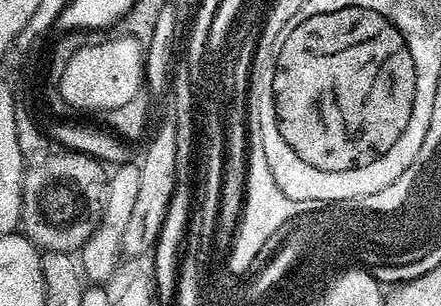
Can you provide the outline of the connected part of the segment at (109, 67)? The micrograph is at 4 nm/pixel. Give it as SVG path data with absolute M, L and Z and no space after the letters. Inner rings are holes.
M117 34L114 40L98 39L71 54L59 81L64 103L100 114L138 96L145 78L145 52L137 38L133 34Z

